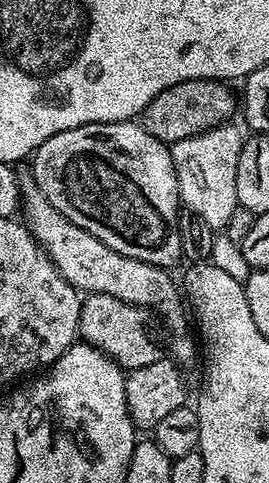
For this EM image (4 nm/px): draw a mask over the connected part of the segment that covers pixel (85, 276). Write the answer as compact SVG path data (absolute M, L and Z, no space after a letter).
M31 178L20 181L21 199L23 201L23 223L29 229L30 235L37 239L37 244L51 258L51 262L63 274L67 282L82 294L111 294L111 298L119 298L128 304L140 308L148 308L150 313L156 314L173 333L167 336L167 352L178 365L186 366L193 359L198 359L199 344L191 331L191 324L185 321L181 313L183 296L179 291L179 284L169 277L170 273L163 268L157 268L147 262L139 262L135 258L127 258L115 250L111 250L99 238L87 234L79 226L75 226L39 190L39 186Z

